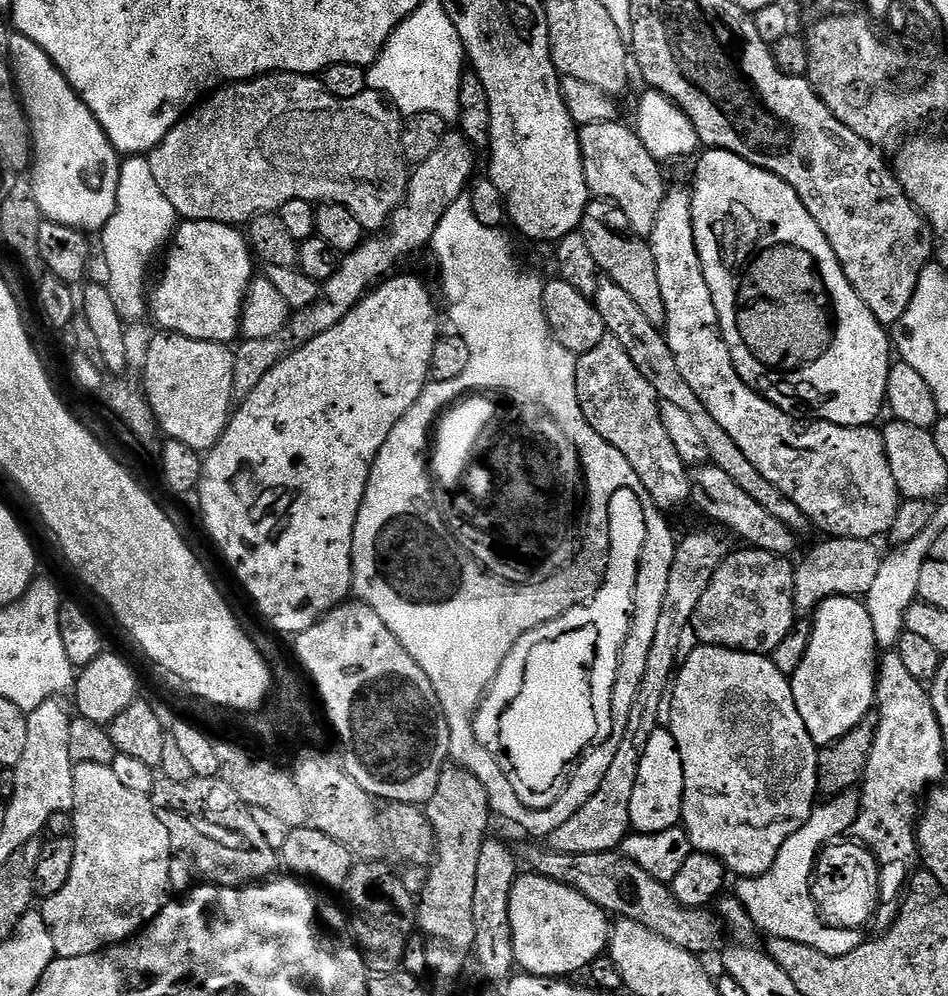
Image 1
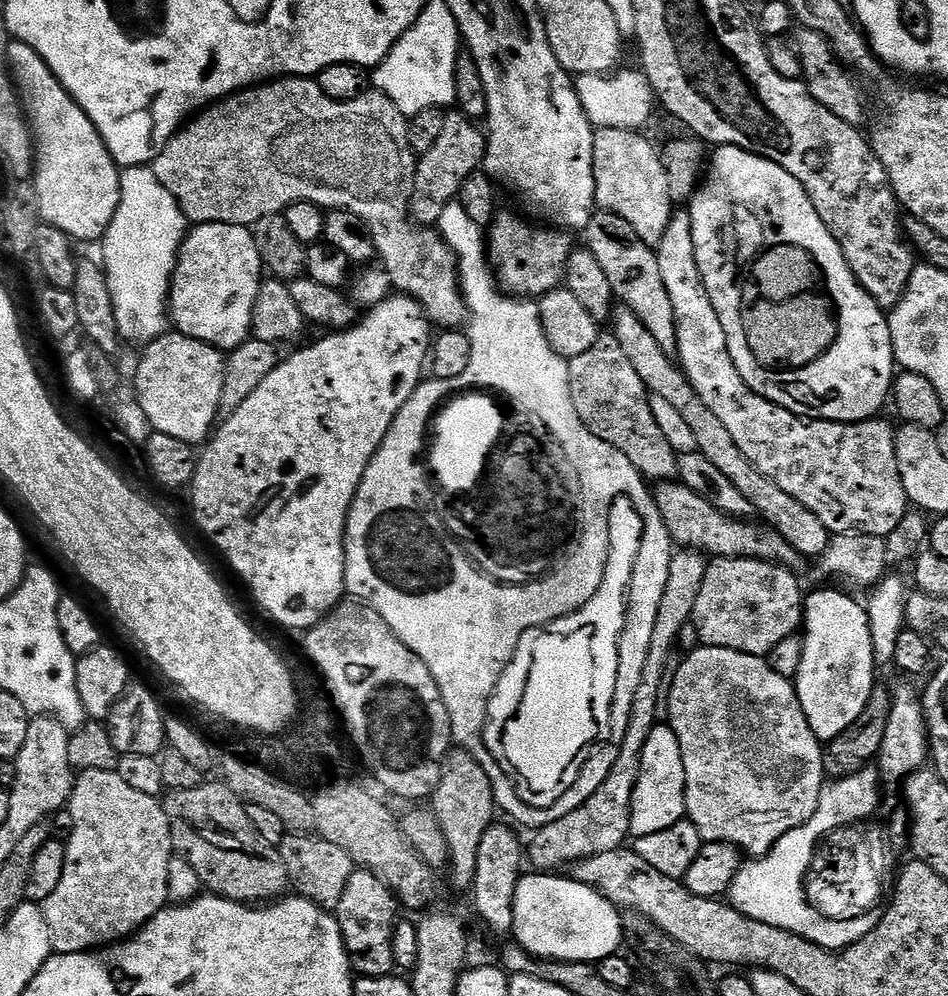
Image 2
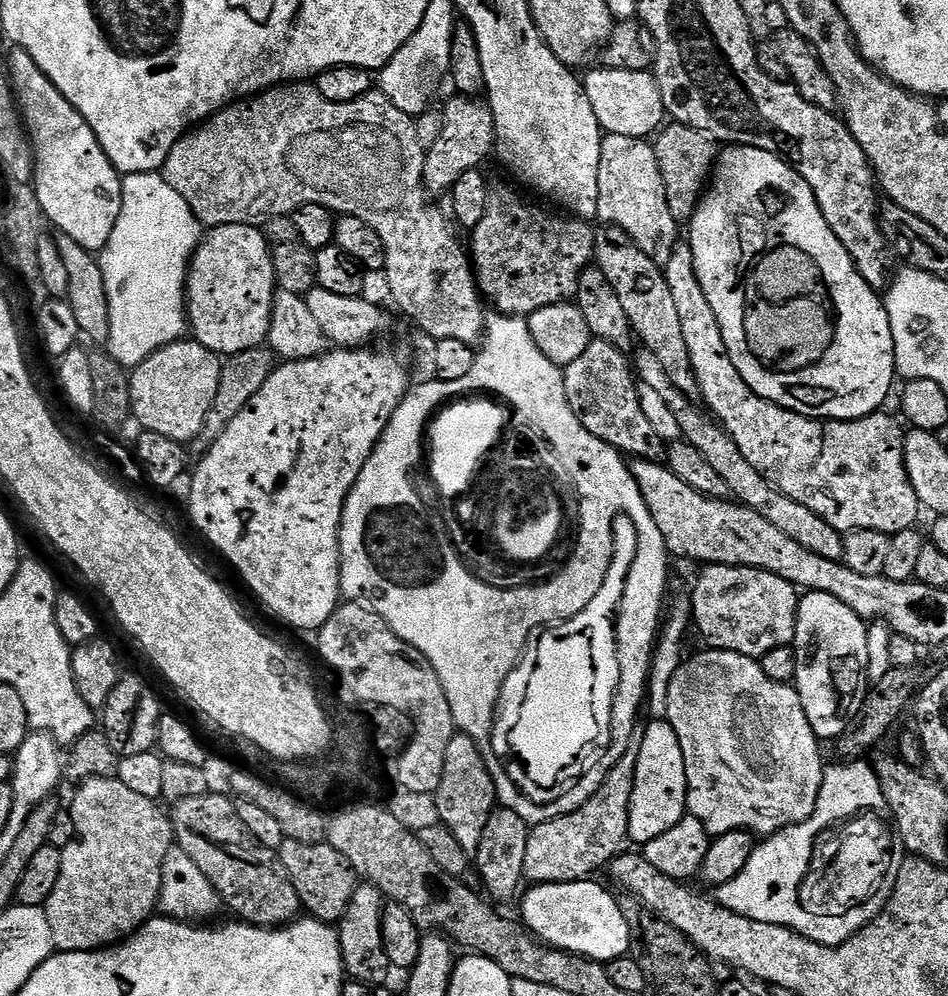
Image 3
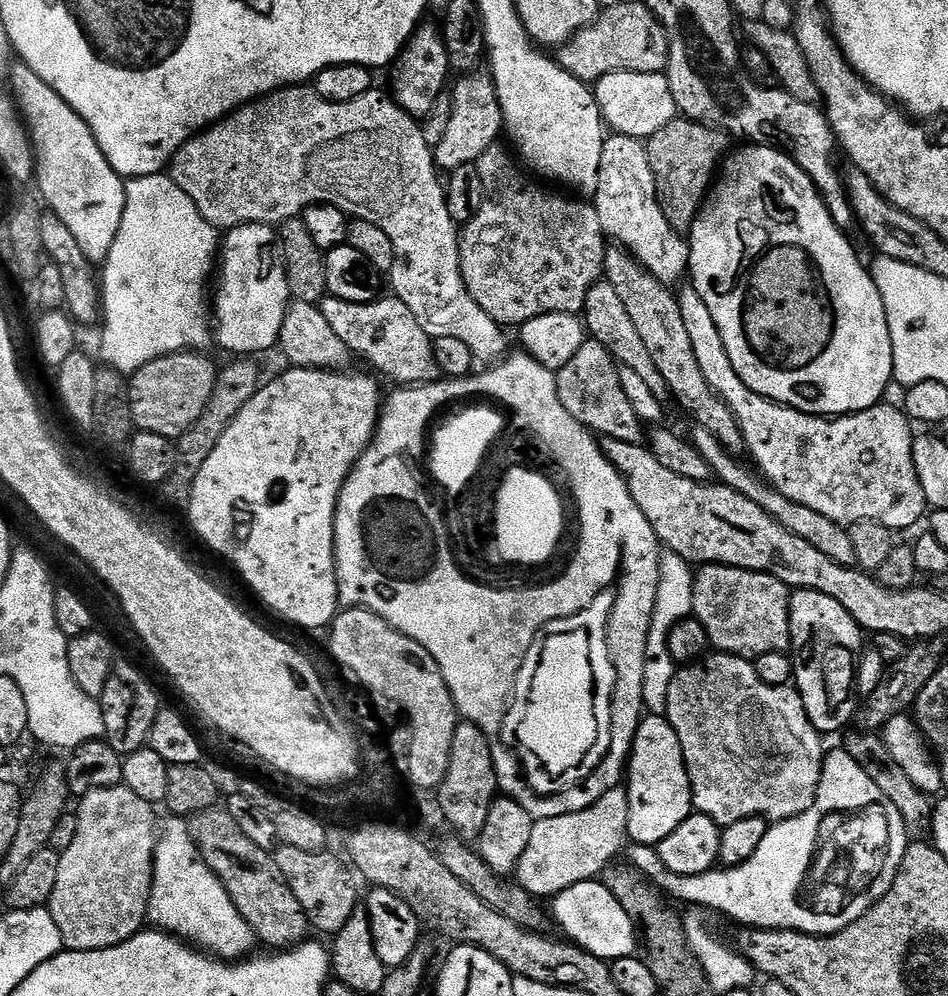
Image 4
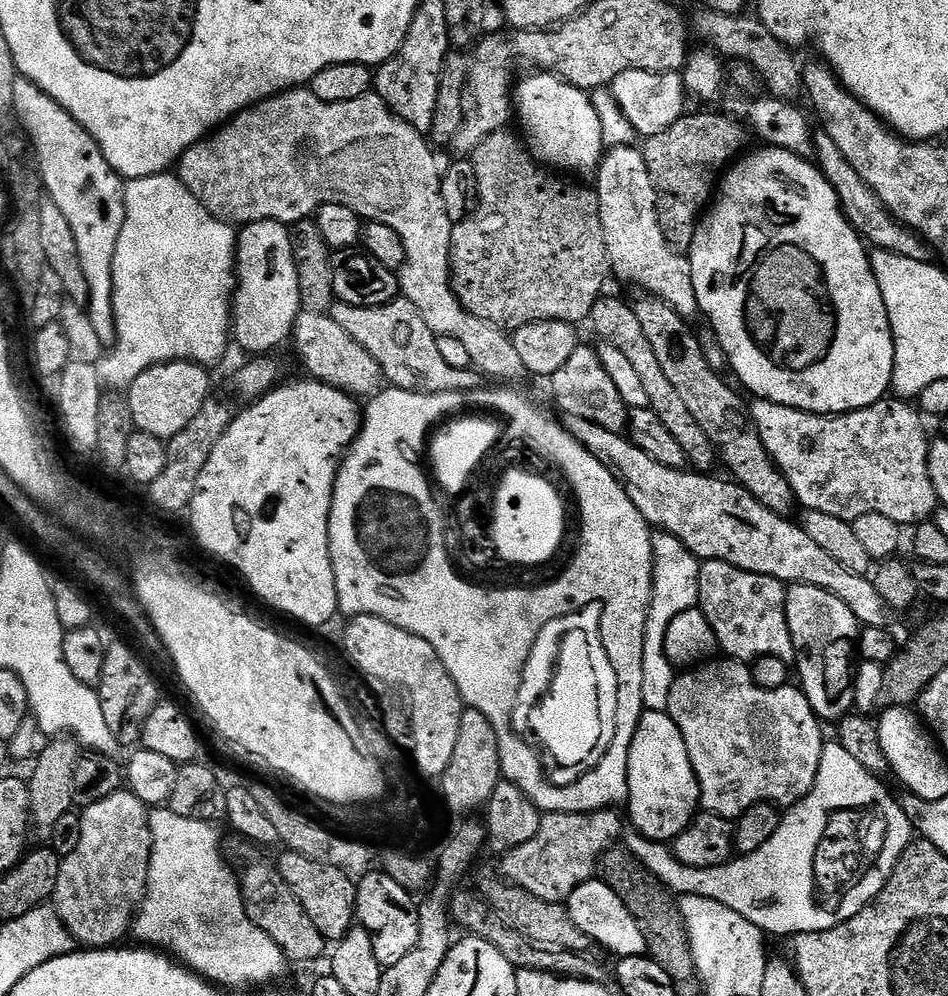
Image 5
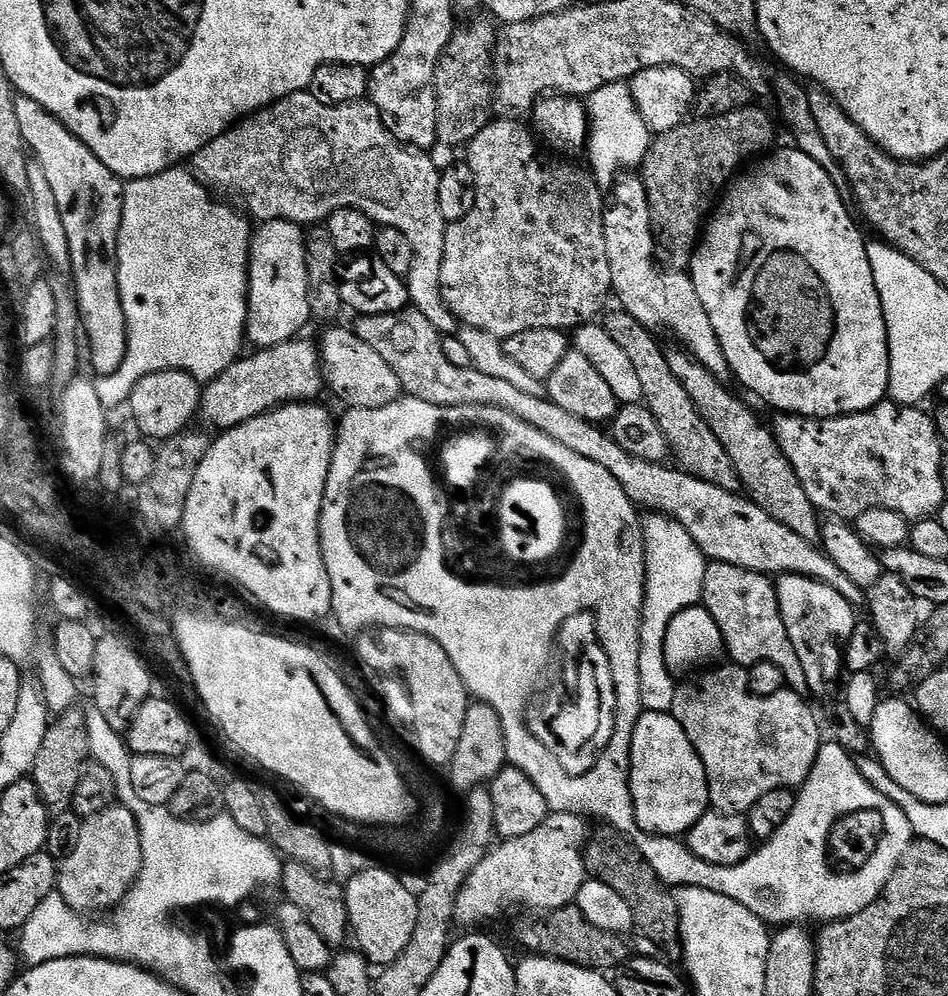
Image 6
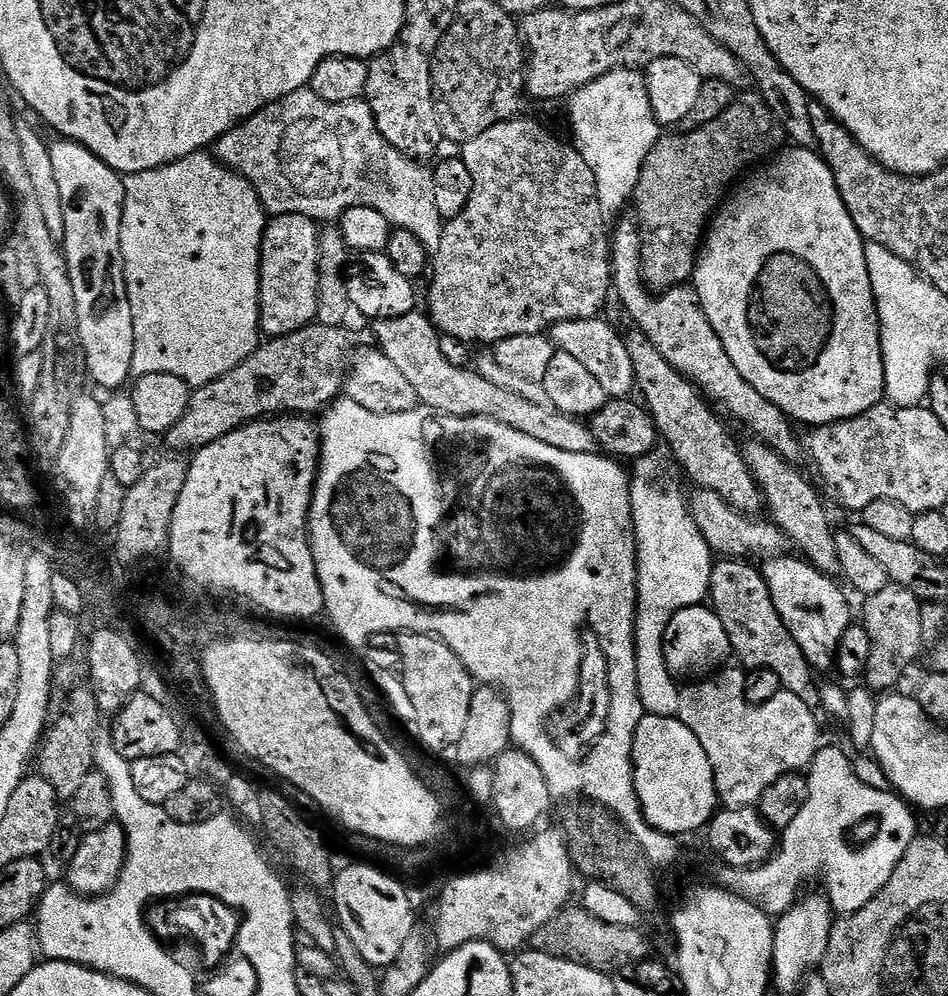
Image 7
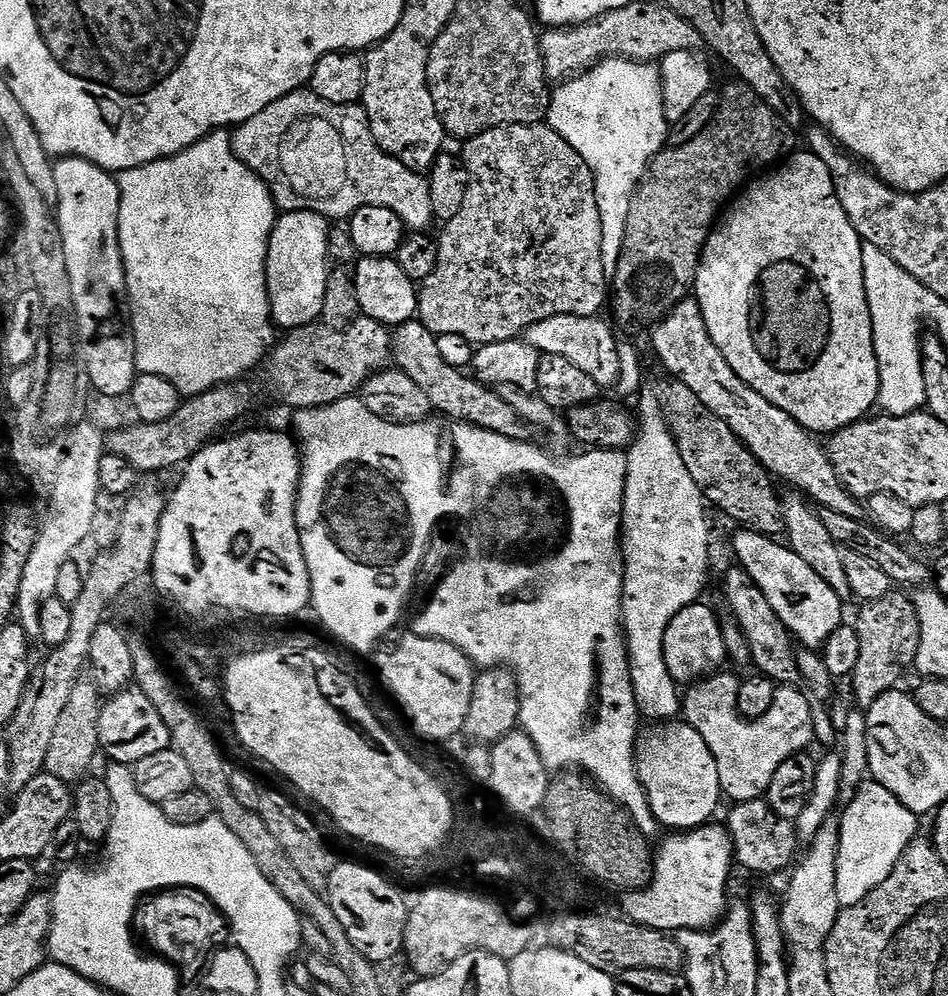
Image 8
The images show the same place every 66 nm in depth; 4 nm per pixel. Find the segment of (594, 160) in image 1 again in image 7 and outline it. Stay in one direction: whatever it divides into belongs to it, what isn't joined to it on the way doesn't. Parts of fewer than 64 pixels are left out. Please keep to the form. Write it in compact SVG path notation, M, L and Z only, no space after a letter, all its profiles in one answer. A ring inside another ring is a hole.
M623 220L619 221L621 224L614 228L610 236L612 283L615 295L620 295L625 310L632 315L632 320L636 323L633 325L644 332L652 345L662 353L662 358L666 358L666 362L670 362L674 370L684 375L685 380L691 380L721 413L729 412L738 423L745 424L752 431L751 435L755 439L769 444L785 459L798 461L799 456L802 456L802 440L801 437L800 440L796 437L796 432L792 429L793 421L785 416L782 409L774 406L774 402L762 398L762 394L758 394L758 390L754 390L754 386L750 386L750 382L746 382L746 378L738 374L738 366L730 362L726 346L722 346L714 326L710 326L710 318L706 318L702 310L695 287L670 288L655 296L642 283L640 233L633 221L631 224L630 221Z

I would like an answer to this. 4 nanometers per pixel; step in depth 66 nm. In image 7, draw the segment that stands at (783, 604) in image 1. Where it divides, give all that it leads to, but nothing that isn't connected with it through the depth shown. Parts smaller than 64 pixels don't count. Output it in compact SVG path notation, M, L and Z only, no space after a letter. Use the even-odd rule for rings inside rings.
M724 558L713 565L709 592L711 607L722 619L732 651L746 666L745 669L773 670L778 676L781 689L801 699L814 714L814 720L820 727L825 727L829 718L821 704L821 692L818 680L815 680L815 671L806 662L804 651L782 622L781 615L770 598L770 590L766 586L763 573L748 564L751 563L736 558Z

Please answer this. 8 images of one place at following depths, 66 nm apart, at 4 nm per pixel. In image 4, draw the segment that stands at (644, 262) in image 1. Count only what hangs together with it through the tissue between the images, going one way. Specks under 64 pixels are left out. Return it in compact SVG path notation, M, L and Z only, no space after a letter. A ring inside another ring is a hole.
M614 244L605 249L604 273L604 278L614 286L618 298L622 298L626 305L626 314L630 314L650 358L654 358L654 366L658 366L658 374L662 374L671 399L676 399L681 410L689 412L696 419L695 427L710 430L710 434L714 434L714 438L718 438L718 442L722 442L728 452L743 453L744 435L738 426L736 415L730 410L728 403L708 385L706 378L702 378L698 357L694 355L694 346L686 331L686 322L682 322L677 293L661 280L654 279L621 245Z

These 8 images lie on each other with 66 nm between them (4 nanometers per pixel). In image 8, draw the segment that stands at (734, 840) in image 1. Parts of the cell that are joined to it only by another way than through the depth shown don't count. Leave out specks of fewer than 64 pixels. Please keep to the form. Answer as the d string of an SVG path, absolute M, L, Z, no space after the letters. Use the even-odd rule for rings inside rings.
M719 675L707 677L691 685L683 693L682 720L683 723L694 726L694 730L702 734L706 746L710 746L710 754L714 754L718 762L721 793L727 799L729 796L732 802L759 800L767 793L774 774L778 774L778 766L782 766L782 762L786 762L791 756L801 755L805 750L811 749L808 747L814 744L814 722L811 721L808 696L799 687L777 687L774 706L770 706L770 710L766 710L766 714L762 714L762 718L757 720L736 718L732 724L732 736L728 736L728 724L720 720L720 679Z

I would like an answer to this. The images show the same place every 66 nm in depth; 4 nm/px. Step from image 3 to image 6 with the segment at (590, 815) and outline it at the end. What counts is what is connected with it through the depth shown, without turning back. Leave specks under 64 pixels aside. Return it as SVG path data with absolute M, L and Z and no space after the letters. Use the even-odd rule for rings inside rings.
M552 812L542 822L542 826L538 826L538 830L530 830L530 834L522 834L522 838L501 839L474 867L468 880L458 890L455 923L465 924L468 927L465 929L472 930L475 924L488 924L506 915L511 908L533 908L536 914L547 914L569 907L577 899L584 882L589 879L584 865L584 850L590 839L588 824L589 821L583 816Z

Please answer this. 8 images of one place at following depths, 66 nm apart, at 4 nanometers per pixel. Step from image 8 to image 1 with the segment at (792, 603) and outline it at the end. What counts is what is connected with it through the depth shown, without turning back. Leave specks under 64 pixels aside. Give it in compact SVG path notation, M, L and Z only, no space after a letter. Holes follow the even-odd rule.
M832 596L823 600L814 610L811 621L810 650L806 650L802 666L798 666L790 679L798 714L802 714L802 722L806 722L813 742L823 746L842 739L873 711L878 645L868 605L855 596Z

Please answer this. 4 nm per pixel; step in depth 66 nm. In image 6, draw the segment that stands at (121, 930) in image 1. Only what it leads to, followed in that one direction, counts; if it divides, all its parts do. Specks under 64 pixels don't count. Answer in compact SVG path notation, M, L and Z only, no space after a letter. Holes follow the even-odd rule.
M113 806L102 810L96 816L89 816L83 821L78 846L74 854L58 864L58 894L61 898L81 914L108 914L117 904L121 904L126 894L136 883L140 870L144 866L142 858L142 838L140 827L134 814L123 806Z

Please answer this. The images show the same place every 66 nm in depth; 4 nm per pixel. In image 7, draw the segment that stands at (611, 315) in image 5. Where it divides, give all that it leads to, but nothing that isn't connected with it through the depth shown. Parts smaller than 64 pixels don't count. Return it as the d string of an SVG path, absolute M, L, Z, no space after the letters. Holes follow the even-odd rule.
M632 330L632 333L624 336L624 341L634 362L634 378L639 395L644 395L643 403L656 423L663 443L664 440L668 443L673 456L671 459L676 459L684 467L685 474L696 483L697 489L705 488L718 494L718 498L725 500L743 516L759 517L765 511L764 495L756 485L752 471L746 466L741 445L736 445L735 438L728 433L727 426L719 420L721 417L713 411L700 389L674 370L666 358L662 358L662 353L644 332Z

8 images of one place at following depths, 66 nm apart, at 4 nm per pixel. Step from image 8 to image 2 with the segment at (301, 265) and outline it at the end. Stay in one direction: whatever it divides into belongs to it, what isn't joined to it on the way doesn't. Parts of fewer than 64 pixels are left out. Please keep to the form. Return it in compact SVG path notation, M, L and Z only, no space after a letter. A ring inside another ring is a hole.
M198 224L189 227L176 256L172 288L168 291L171 327L198 342L219 348L225 354L234 351L252 336L252 318L256 314L260 285L265 279L266 269L258 254L251 227L242 224Z

